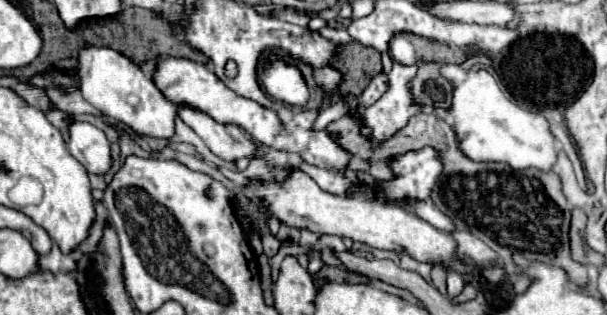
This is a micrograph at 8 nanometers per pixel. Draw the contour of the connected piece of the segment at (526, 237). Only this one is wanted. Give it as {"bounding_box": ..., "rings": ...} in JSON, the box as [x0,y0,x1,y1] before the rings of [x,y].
{"bounding_box":[326,113,590,287],"rings":[[[346,113],[342,119],[338,119],[338,121],[334,121],[326,127],[326,131],[336,139],[336,143],[350,153],[350,161],[348,161],[348,167],[346,167],[348,171],[362,171],[366,175],[372,175],[376,181],[390,181],[390,179],[394,179],[394,171],[392,171],[392,165],[390,165],[392,159],[396,159],[398,155],[404,155],[408,151],[420,151],[424,147],[432,147],[440,153],[440,161],[442,161],[444,169],[442,169],[442,175],[440,175],[440,185],[432,187],[430,199],[436,205],[436,209],[440,209],[446,217],[450,217],[450,221],[458,229],[466,229],[474,237],[482,239],[488,247],[492,247],[502,257],[502,261],[510,261],[512,255],[518,251],[526,259],[534,259],[534,261],[542,261],[542,263],[548,263],[548,265],[554,265],[554,267],[562,267],[568,273],[570,281],[578,287],[588,285],[590,279],[588,279],[586,267],[570,257],[568,225],[570,225],[570,211],[572,209],[570,209],[566,197],[562,195],[560,179],[558,179],[556,173],[552,173],[552,171],[544,173],[544,171],[538,171],[538,169],[514,171],[506,163],[474,163],[458,151],[458,143],[454,139],[452,127],[448,123],[444,123],[442,119],[438,119],[434,113],[414,115],[410,119],[410,123],[402,131],[398,131],[398,135],[394,135],[394,139],[388,139],[380,147],[376,147],[376,143],[370,143],[368,139],[364,139],[360,135],[362,125],[364,125],[364,121],[360,123],[360,119]]]}

